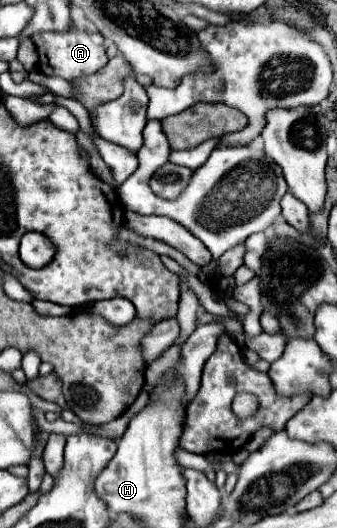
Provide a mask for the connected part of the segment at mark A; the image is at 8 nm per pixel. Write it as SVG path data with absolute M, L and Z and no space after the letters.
M73 27L67 33L43 31L43 33L33 35L31 39L33 39L33 43L37 47L37 53L39 53L39 67L43 67L43 69L49 67L47 71L43 71L45 75L63 77L67 81L73 81L77 77L97 73L107 63L105 43L103 43L103 37L99 33L89 33L89 31L81 31L81 29Z

